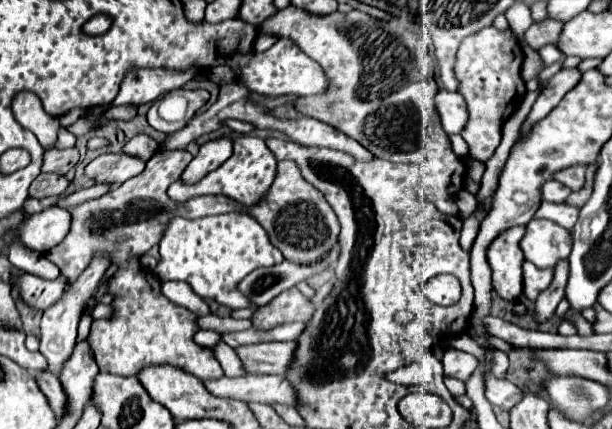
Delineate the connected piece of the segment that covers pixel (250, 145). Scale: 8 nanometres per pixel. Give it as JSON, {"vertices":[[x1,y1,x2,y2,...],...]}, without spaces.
{"vertices":[[236,135,233,138,233,154,222,166,212,170,208,176,204,176,196,184,186,184,182,180,176,180,168,188,168,196,176,202,184,202,184,200,190,200,190,196,194,198,194,196,202,196,202,194,226,194,242,204,254,204,270,188,274,174,276,174,277,164,278,160,276,160,274,152,268,150,263,139,250,135,239,137]]}

